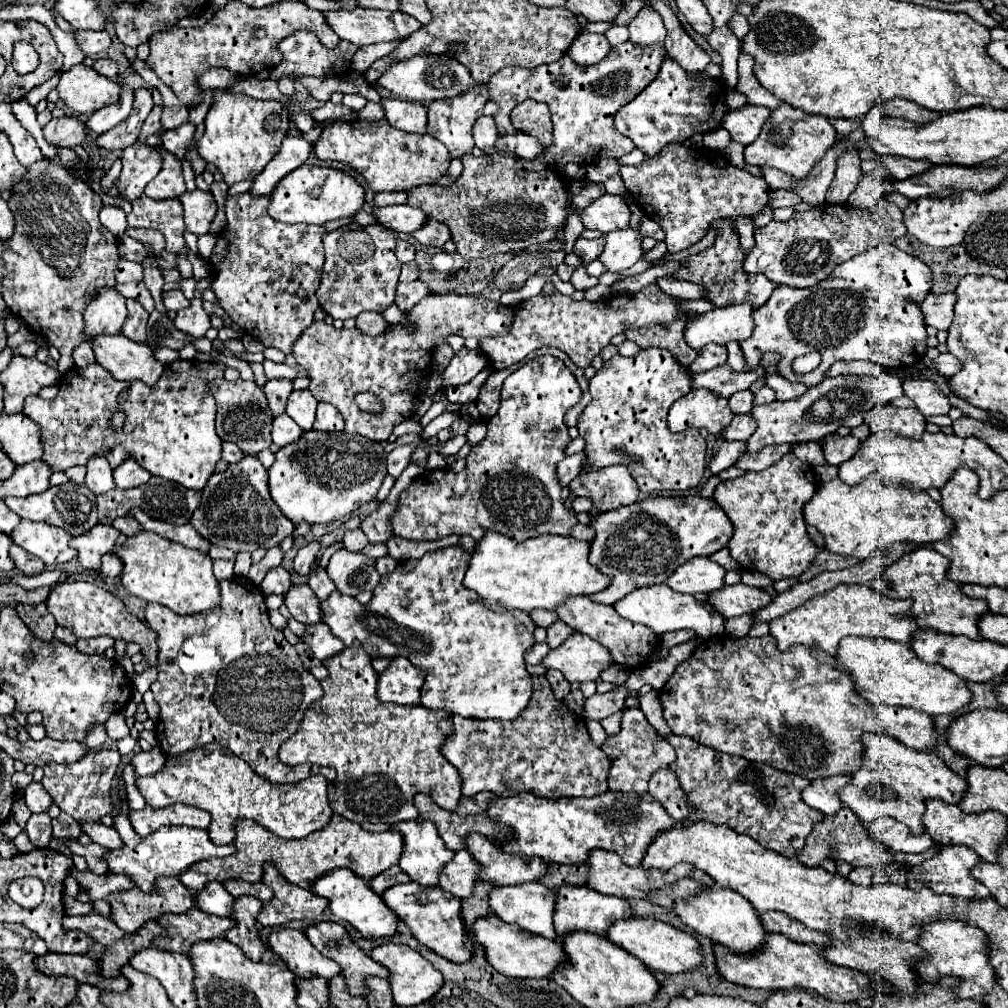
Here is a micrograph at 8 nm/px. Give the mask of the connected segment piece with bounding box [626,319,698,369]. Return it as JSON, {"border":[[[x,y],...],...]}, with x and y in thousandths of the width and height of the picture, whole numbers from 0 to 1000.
{"border":[[[671,316],[669,320],[663,322],[641,322],[635,326],[623,326],[621,328],[621,336],[629,338],[635,346],[643,346],[643,344],[655,344],[661,346],[669,352],[669,356],[673,356],[673,360],[677,360],[677,364],[685,364],[685,360],[690,356],[692,348],[688,348],[687,344],[683,344],[683,340],[679,338],[679,316]]]}

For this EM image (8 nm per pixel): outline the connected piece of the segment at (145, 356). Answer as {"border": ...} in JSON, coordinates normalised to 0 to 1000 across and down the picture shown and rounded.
{"border":[[[97,332],[91,336],[91,346],[95,358],[119,378],[137,376],[153,382],[163,368],[145,340],[129,338],[123,332]]]}

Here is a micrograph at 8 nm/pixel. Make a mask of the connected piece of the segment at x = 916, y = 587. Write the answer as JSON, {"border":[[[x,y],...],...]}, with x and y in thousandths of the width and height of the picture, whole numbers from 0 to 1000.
{"border":[[[915,543],[895,551],[887,561],[877,564],[877,570],[873,570],[865,582],[881,592],[893,592],[893,594],[901,594],[901,584],[903,584],[903,592],[907,594],[905,612],[909,614],[911,622],[925,622],[935,628],[972,634],[968,618],[970,618],[970,612],[980,606],[978,596],[962,594],[960,590],[956,590],[952,584],[952,578],[946,578],[944,574],[940,574],[940,564],[942,564],[940,559],[942,557],[931,547]]]}

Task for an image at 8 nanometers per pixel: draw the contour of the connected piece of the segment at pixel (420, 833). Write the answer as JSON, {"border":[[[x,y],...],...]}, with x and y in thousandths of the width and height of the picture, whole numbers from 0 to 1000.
{"border":[[[413,811],[409,814],[389,818],[387,824],[395,824],[401,834],[395,860],[409,874],[421,880],[433,880],[438,860],[450,850],[450,846],[440,840],[431,816]]]}

